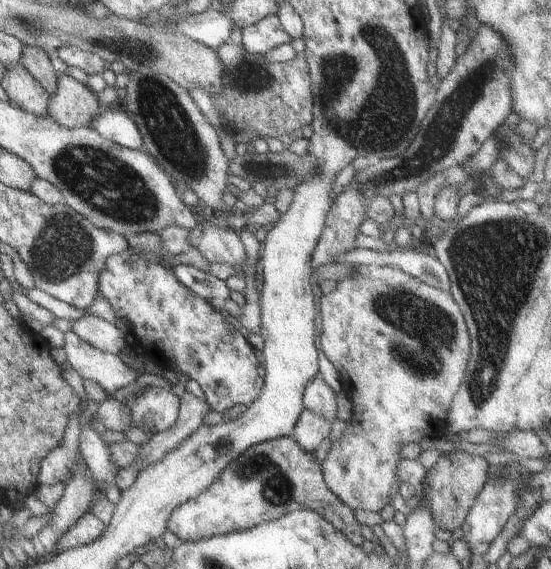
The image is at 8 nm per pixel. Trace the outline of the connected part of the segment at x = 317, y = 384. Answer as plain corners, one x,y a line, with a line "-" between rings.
316,375
304,386
301,397
302,407
312,413
322,415
332,422
337,419
334,394
334,391
326,385
320,375

